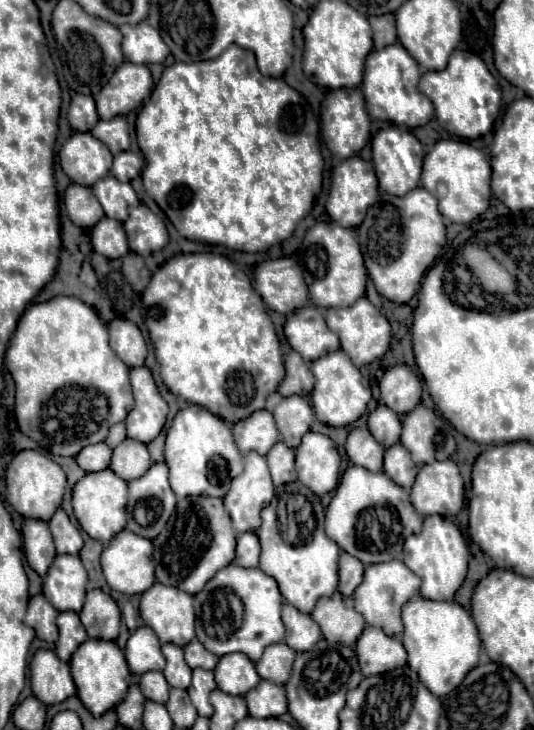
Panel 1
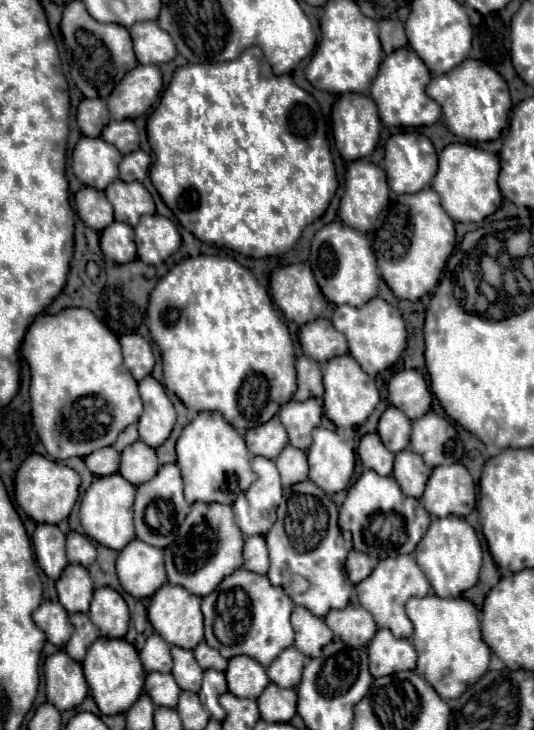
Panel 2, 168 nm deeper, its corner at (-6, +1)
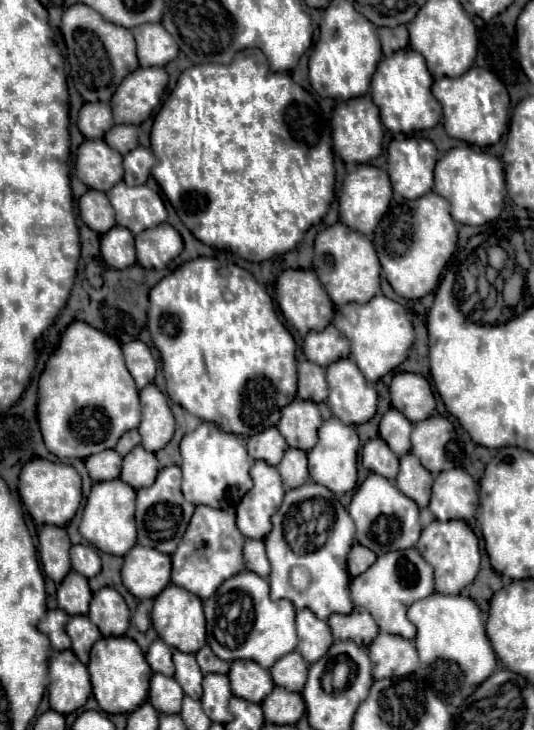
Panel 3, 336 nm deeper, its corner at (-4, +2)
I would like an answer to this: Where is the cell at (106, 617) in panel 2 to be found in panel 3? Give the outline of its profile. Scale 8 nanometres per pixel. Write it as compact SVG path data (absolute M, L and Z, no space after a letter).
M114 588L94 592L88 618L100 628L102 636L124 636L130 624L130 610Z

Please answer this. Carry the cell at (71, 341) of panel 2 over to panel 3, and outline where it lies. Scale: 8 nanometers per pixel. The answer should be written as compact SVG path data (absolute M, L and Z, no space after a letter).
M74 322L66 328L58 350L50 356L38 382L38 424L44 436L44 444L54 456L82 460L102 450L114 448L124 432L138 428L138 388L134 388L134 380L130 380L130 372L126 372L122 348L114 338L98 332L96 328L90 328L86 322Z

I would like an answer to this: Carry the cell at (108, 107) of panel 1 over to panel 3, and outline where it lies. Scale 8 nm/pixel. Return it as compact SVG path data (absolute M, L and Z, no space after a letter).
M138 68L112 96L112 112L116 124L142 124L160 104L168 84L164 68Z

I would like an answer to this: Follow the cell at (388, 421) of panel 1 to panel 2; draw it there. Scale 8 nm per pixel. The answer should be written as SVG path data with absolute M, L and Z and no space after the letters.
M390 405L378 421L378 435L382 437L384 445L388 445L388 449L392 449L392 453L398 453L400 449L408 447L410 425L412 425L412 421L408 417L404 417L404 413L400 413L400 409Z

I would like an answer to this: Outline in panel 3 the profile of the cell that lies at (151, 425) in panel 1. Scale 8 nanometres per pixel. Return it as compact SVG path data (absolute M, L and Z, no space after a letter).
M154 384L140 392L140 406L142 422L138 432L142 436L142 446L150 452L158 452L170 442L174 434L174 414L166 396Z

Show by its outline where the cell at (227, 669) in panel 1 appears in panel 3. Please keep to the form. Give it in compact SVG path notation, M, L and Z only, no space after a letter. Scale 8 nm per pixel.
M234 660L228 678L234 696L256 704L260 704L274 688L270 672L250 660Z

